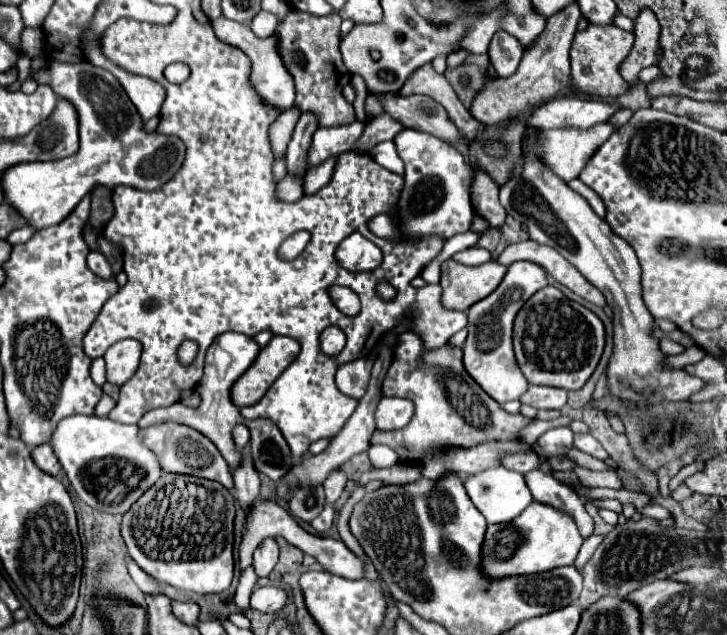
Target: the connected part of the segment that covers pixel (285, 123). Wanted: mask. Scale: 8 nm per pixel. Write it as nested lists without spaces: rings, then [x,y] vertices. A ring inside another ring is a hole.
[[[297,106],[287,108],[273,122],[273,126],[269,128],[269,138],[271,138],[271,146],[273,146],[273,152],[275,152],[275,158],[281,158],[285,154],[287,144],[289,144],[289,138],[293,134],[293,128],[295,128],[299,116],[301,116],[301,110]]]

